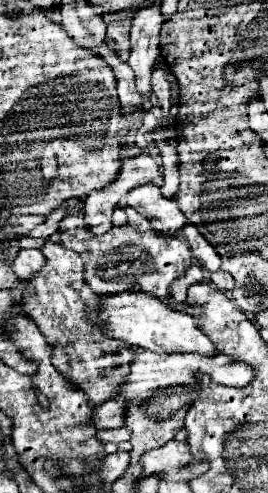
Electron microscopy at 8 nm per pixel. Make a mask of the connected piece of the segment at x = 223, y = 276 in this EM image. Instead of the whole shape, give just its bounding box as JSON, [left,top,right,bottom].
[209,270,235,290]

